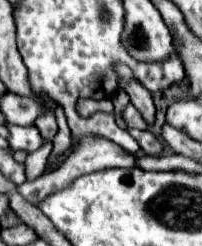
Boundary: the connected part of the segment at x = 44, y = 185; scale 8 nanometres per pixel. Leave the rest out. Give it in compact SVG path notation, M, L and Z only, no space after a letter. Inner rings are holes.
M82 136L80 140L72 140L72 152L68 154L68 158L60 164L60 168L56 168L50 174L44 174L32 182L24 182L20 184L20 196L24 196L30 204L40 204L40 200L44 200L44 196L48 196L48 192L58 192L60 188L64 188L64 184L70 184L72 180L76 180L76 176L82 174L90 174L96 170L104 170L104 168L132 168L134 166L134 156L128 154L126 150L122 150L118 144L114 144L108 138L102 136Z

